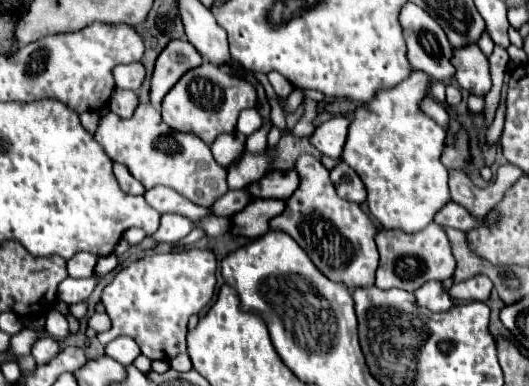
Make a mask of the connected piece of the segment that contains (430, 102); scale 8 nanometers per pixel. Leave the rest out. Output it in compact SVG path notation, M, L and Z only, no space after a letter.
M425 98L425 100L421 100L419 102L421 106L421 112L423 114L427 114L429 118L433 118L439 126L443 126L443 128L447 128L447 122L449 122L449 114L447 114L447 110L445 110L445 106L441 106L439 102L435 102L433 98Z

